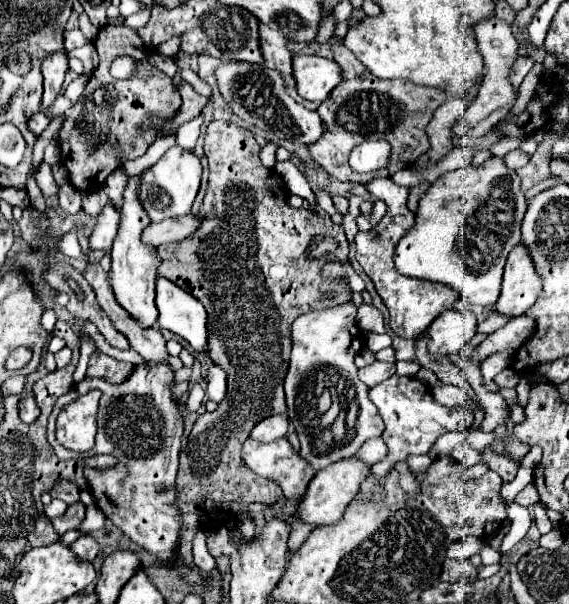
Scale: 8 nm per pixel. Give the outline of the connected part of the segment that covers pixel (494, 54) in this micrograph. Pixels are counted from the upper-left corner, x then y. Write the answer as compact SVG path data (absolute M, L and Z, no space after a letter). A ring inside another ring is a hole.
M489 16L487 20L477 22L473 26L473 30L475 30L475 38L477 38L477 48L479 48L479 52L483 56L483 62L485 62L485 78L483 78L483 84L481 84L481 90L479 90L479 96L477 96L475 104L469 106L463 116L457 118L457 122L465 124L465 126L475 126L479 120L483 120L493 110L497 110L497 108L515 100L515 92L513 92L513 88L507 80L511 64L517 60L517 52L515 52L517 50L517 40L513 36L511 26L497 16Z

